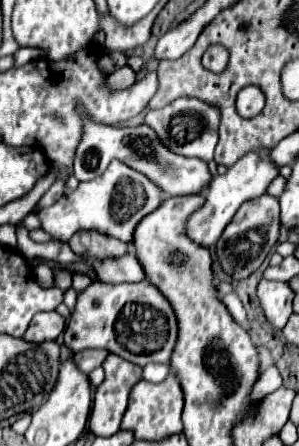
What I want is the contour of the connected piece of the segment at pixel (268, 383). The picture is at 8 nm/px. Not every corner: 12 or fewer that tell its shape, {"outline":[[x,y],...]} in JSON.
{"outline":[[268,367],[256,379],[254,401],[282,387],[276,367]]}

